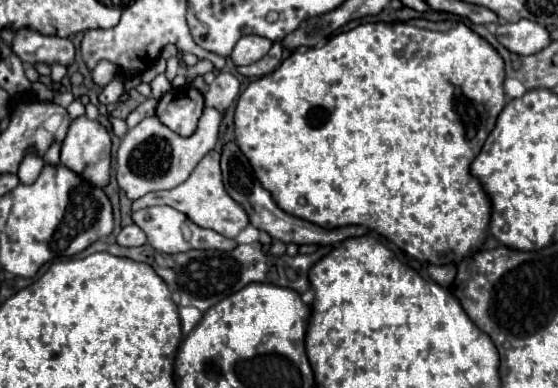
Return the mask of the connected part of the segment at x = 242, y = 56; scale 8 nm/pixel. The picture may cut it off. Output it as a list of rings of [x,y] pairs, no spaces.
[[[245,35],[239,39],[239,43],[235,45],[233,53],[231,53],[231,59],[237,67],[243,67],[243,65],[251,65],[259,59],[263,59],[267,55],[267,51],[271,49],[273,41],[265,39],[265,37],[257,37],[257,35]]]

